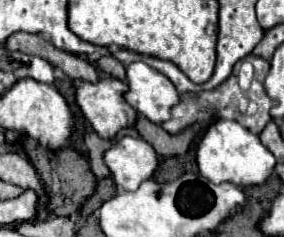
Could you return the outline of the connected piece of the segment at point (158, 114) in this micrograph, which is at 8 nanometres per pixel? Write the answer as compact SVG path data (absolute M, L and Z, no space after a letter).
M142 61L130 63L126 73L128 93L124 99L150 121L158 125L168 121L172 117L172 107L180 103L180 93L176 91L174 83Z

